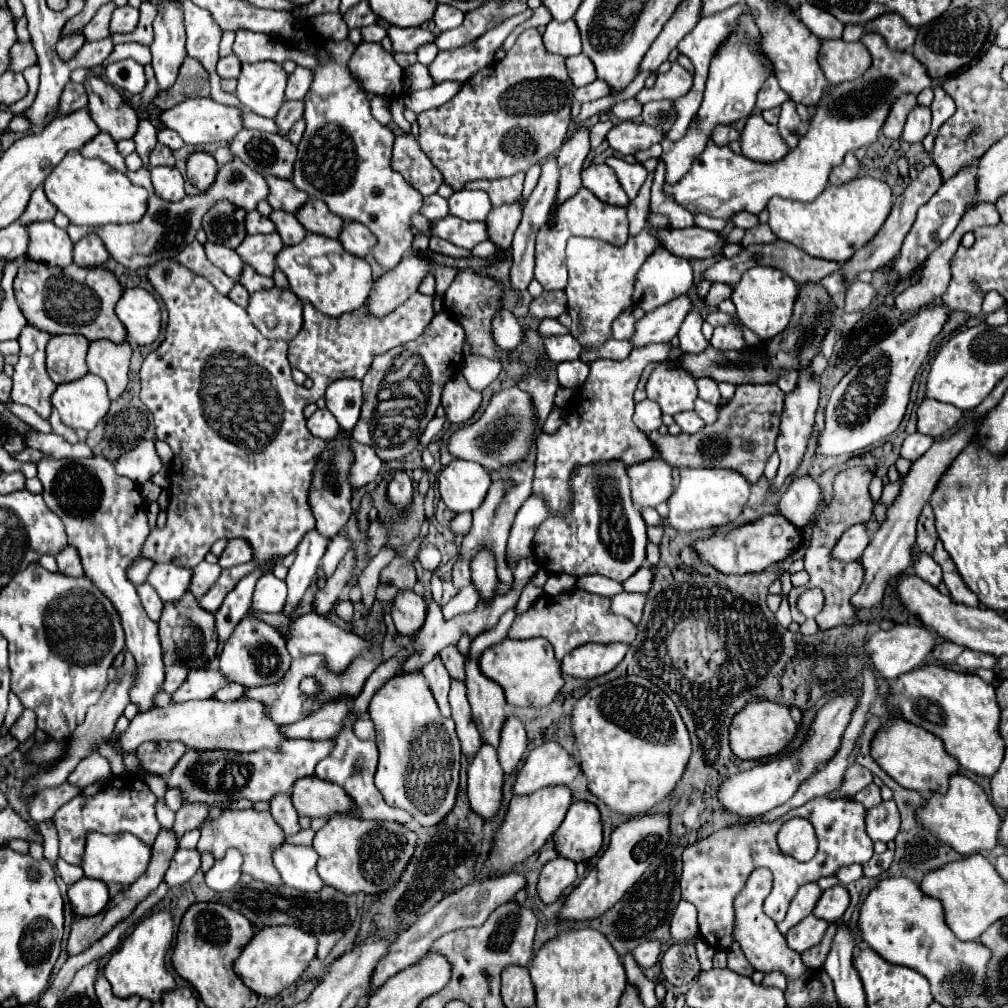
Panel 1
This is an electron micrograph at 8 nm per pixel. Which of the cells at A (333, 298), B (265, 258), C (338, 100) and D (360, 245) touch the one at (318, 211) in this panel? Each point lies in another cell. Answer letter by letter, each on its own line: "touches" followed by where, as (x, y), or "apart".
A: touches (322, 235)
B: apart
C: touches (327, 206)
D: touches (340, 231)

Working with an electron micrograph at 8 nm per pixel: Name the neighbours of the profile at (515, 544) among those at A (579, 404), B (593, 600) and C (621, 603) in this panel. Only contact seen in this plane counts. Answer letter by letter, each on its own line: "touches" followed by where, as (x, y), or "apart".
A: touches (543, 501)
B: apart
C: apart

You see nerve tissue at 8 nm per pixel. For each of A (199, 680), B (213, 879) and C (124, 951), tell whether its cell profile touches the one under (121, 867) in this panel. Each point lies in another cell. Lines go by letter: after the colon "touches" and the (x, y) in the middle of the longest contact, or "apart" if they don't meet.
A: apart
B: apart
C: apart

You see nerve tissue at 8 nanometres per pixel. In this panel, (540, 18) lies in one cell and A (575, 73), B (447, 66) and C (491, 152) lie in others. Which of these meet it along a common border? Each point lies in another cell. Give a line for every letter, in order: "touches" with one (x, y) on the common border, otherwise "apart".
A: apart
B: touches (515, 28)
C: touches (521, 33)

